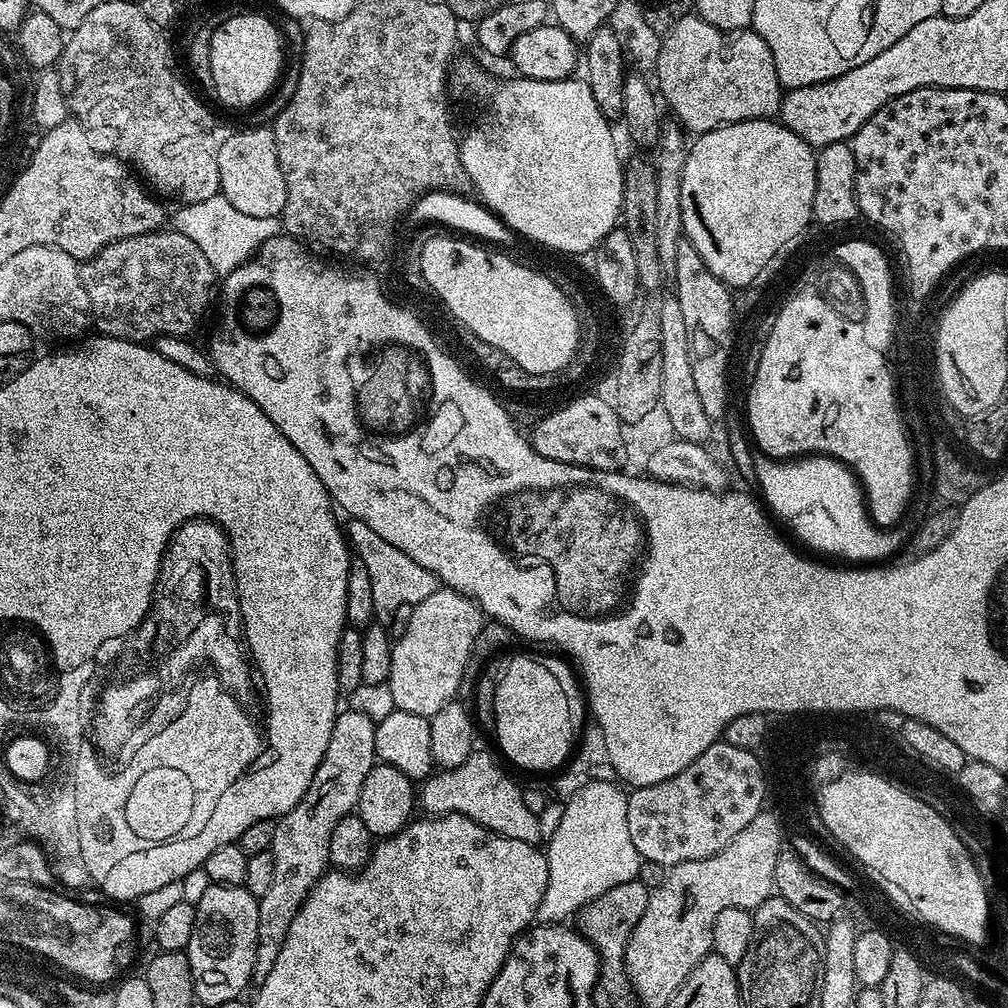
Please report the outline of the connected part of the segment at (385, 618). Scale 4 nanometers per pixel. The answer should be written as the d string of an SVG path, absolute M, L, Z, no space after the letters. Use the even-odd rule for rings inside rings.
M349 519L347 523L344 529L353 553L369 571L370 582L373 584L375 619L379 623L389 625L389 621L400 608L406 605L408 608L413 607L436 592L440 586L439 580L414 562L409 555L402 553L402 550L398 550L396 546L391 546L390 542L379 537L366 522L360 519Z

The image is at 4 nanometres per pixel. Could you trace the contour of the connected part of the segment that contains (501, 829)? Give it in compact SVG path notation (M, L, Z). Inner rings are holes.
M473 750L461 765L437 771L435 774L429 776L427 780L423 781L421 788L424 789L419 789L418 792L419 807L424 807L426 810L425 813L433 816L447 816L449 812L462 814L466 818L478 822L483 828L488 828L490 831L506 837L507 840L510 838L518 838L522 842L539 845L541 843L539 836L539 818L529 810L526 810L526 807L523 805L521 785L516 785L515 782L500 769L501 761L499 759L497 760L498 761L488 752Z

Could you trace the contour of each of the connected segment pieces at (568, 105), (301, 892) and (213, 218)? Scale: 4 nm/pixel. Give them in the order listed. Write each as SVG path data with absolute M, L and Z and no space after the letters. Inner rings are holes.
M457 59L450 69L450 84L460 92L469 92L477 96L484 105L480 108L480 117L472 124L472 129L465 136L459 137L460 157L464 173L470 178L475 195L491 212L495 212L506 226L512 228L517 237L525 236L544 248L553 248L556 252L588 252L591 253L596 245L603 242L606 234L610 234L617 227L622 216L622 190L624 189L624 167L614 150L611 138L612 124L598 110L598 102L594 102L594 94L590 94L587 79L569 78L567 80L495 80L484 68L479 68L472 60Z
M341 711L334 722L334 730L330 730L330 746L326 746L326 754L306 794L294 810L276 820L270 849L274 858L274 878L270 890L258 897L258 946L252 971L253 985L266 982L266 974L270 974L278 950L282 950L282 942L286 942L290 922L294 922L313 886L329 871L330 834L341 818L355 809L358 794L362 794L362 782L366 782L366 774L370 774L378 762L374 746L376 726L377 721L364 712Z
M224 196L206 198L206 202L194 202L177 207L174 228L190 238L206 254L207 261L213 266L217 277L230 275L238 266L242 266L256 255L260 240L272 233L275 216L253 218L251 214L242 214L235 206L230 206Z

